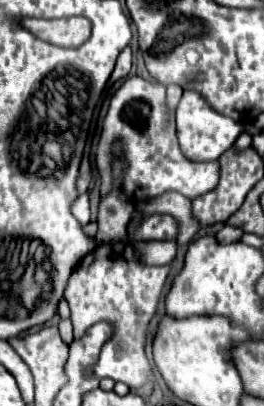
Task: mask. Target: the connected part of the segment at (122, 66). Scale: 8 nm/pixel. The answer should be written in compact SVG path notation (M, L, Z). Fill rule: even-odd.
M128 46L128 48L124 48L124 50L120 52L120 56L118 56L116 68L114 68L112 76L110 76L110 84L114 84L116 80L120 80L120 78L128 76L130 68L132 68L132 50L130 50L130 46Z

